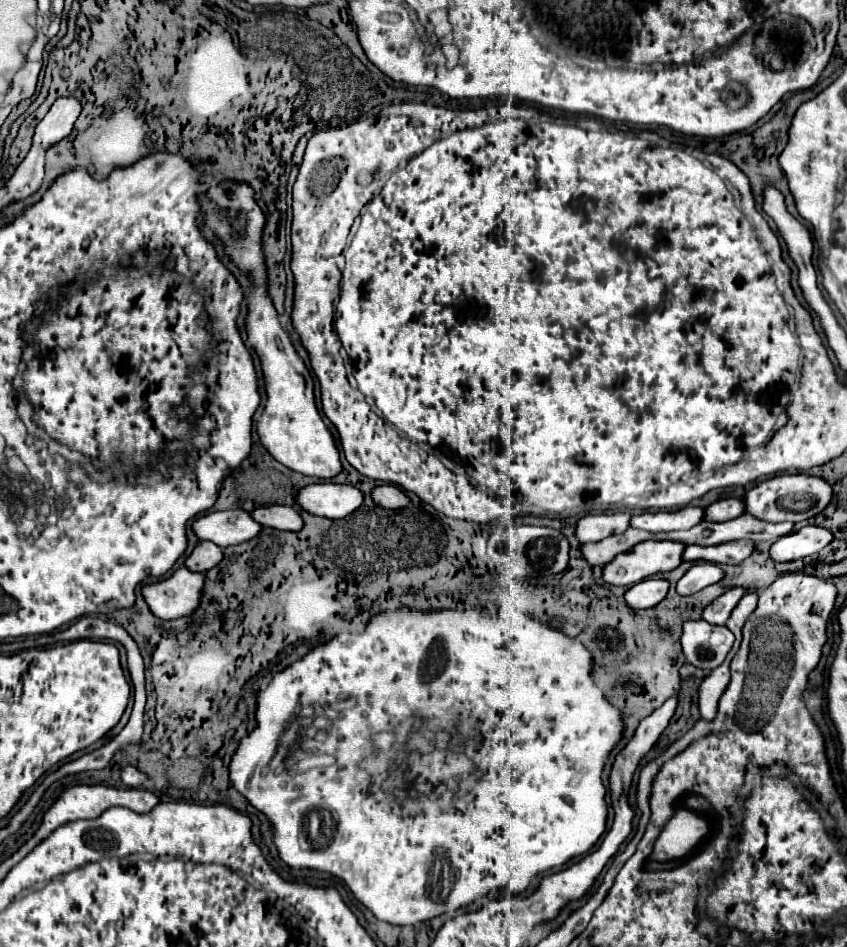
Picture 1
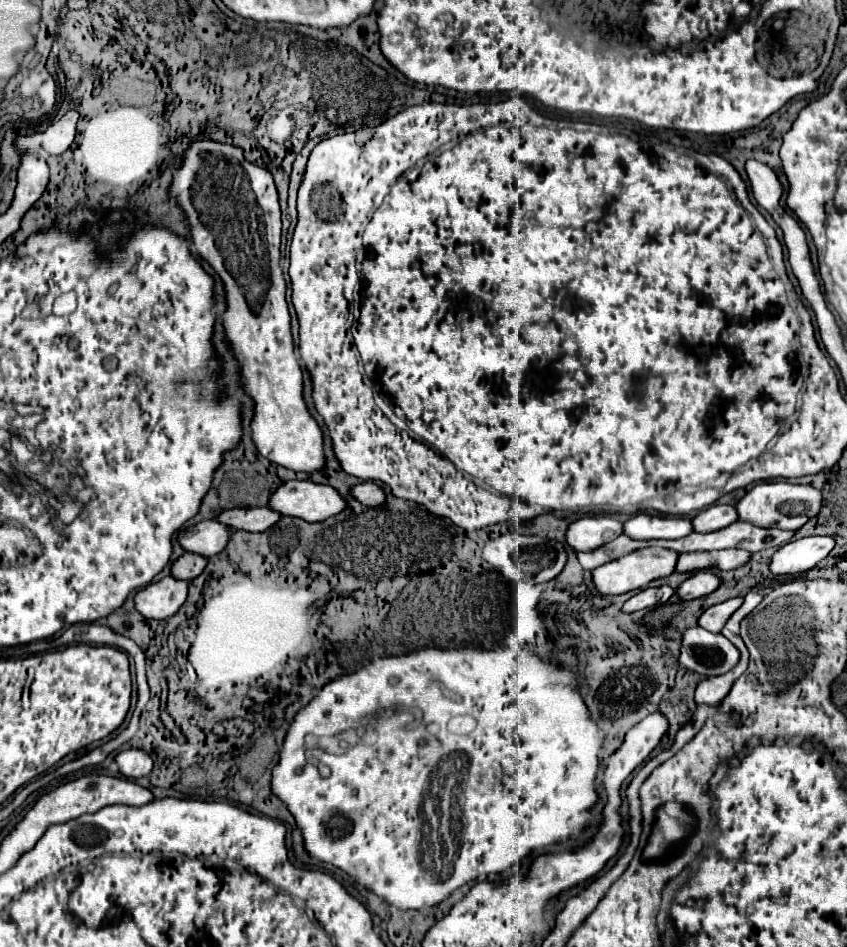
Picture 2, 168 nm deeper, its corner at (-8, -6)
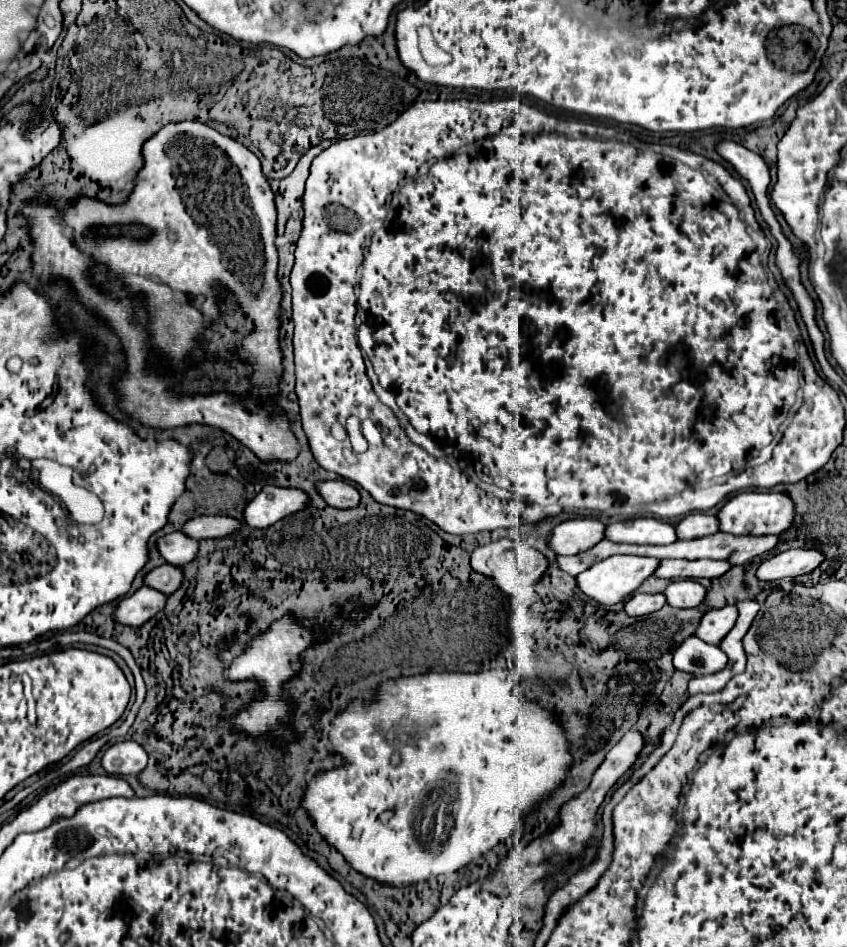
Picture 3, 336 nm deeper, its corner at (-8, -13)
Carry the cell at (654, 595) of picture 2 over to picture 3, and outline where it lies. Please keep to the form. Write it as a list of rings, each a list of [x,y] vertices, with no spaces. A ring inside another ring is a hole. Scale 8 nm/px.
[[[634,593],[626,603],[624,603],[624,611],[628,615],[648,615],[654,613],[658,609],[662,609],[666,605],[666,597],[662,593],[656,595],[646,595],[646,593]]]

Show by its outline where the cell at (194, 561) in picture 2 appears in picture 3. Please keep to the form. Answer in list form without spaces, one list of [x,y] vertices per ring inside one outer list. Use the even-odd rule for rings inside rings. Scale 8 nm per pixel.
[[[168,563],[152,569],[144,577],[144,585],[146,587],[152,587],[152,589],[164,593],[164,595],[174,593],[180,587],[180,583],[182,583],[180,567],[174,567],[174,565],[168,565]]]

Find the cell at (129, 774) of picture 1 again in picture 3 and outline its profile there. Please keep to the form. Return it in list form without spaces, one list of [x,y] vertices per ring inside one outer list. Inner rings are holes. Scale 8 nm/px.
[[[118,741],[102,755],[102,767],[110,775],[138,775],[146,763],[148,755],[136,741]]]

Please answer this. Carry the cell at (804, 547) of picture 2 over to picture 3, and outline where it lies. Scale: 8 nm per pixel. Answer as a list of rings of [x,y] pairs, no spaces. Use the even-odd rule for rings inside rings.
[[[790,549],[762,561],[762,565],[756,571],[756,577],[762,581],[798,577],[814,571],[822,561],[824,555],[818,549]]]

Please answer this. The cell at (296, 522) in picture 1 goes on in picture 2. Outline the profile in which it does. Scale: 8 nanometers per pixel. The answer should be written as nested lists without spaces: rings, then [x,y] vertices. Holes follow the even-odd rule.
[[[234,508],[216,516],[216,520],[228,526],[248,532],[264,532],[266,528],[272,528],[280,518],[282,514],[274,512],[272,508]]]

